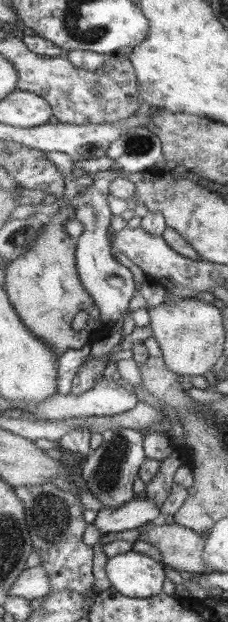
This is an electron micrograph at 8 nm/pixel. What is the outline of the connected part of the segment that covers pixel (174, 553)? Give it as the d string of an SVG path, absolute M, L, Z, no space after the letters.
M146 524L138 529L139 539L149 541L163 556L168 568L186 576L204 574L208 565L204 561L205 537L192 528L177 524Z

